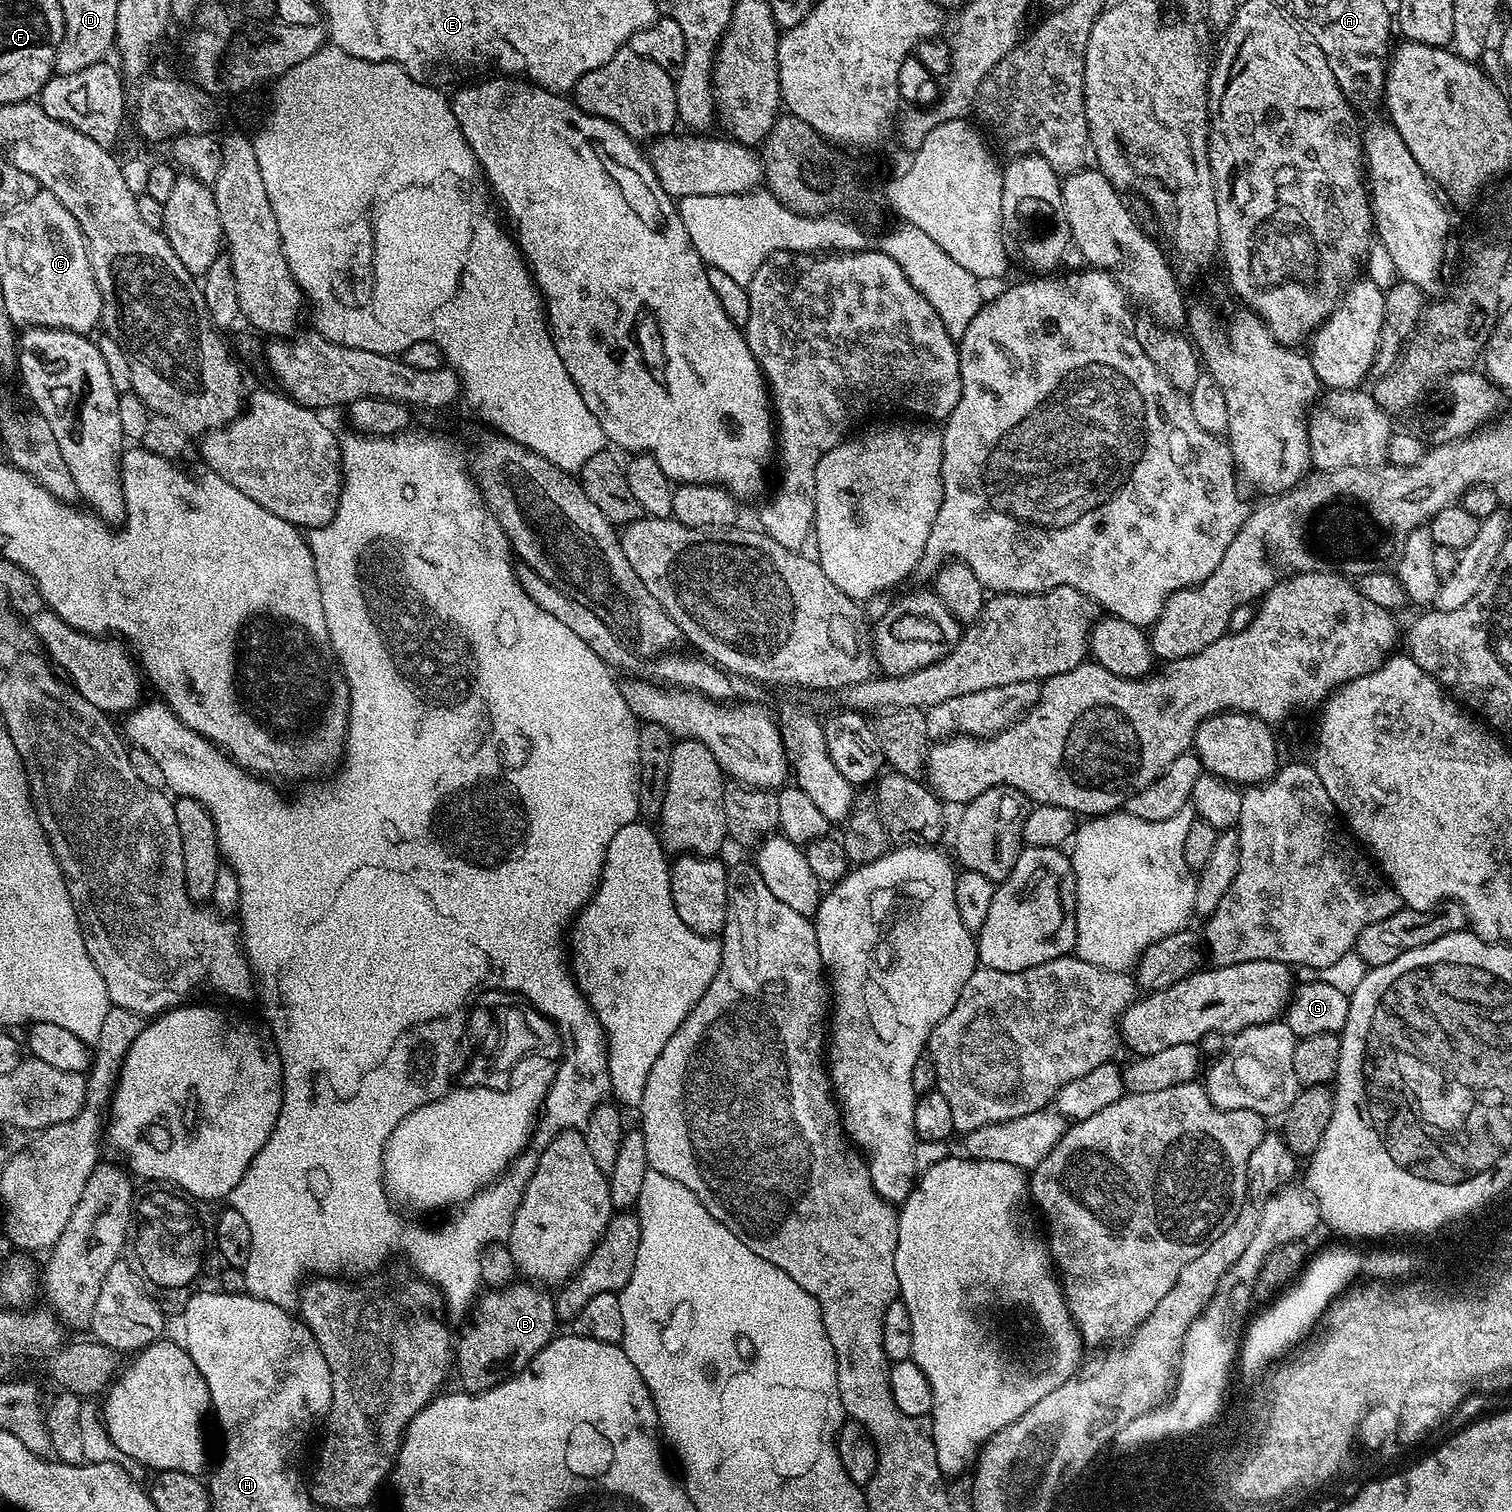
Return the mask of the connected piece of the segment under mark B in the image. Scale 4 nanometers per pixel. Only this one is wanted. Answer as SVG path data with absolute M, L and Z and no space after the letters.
M520 1283L485 1291L471 1309L472 1321L458 1336L454 1368L460 1371L460 1380L464 1383L461 1385L473 1394L492 1388L509 1374L521 1372L557 1335L553 1297L547 1296L544 1293L547 1291L535 1283Z

